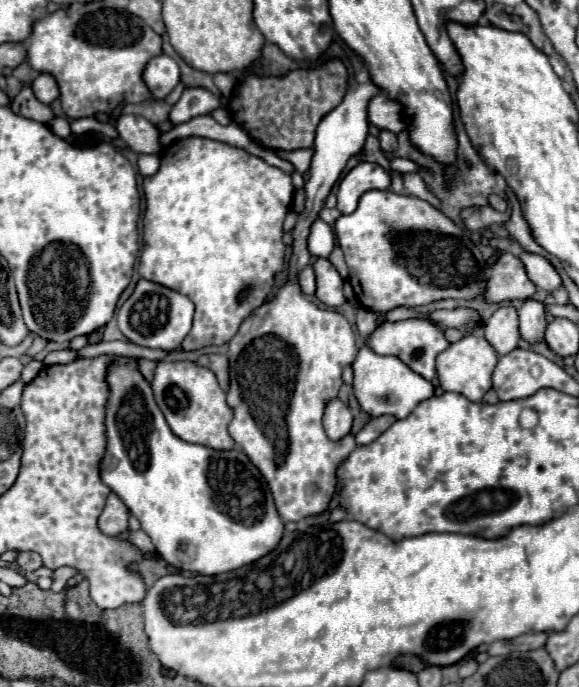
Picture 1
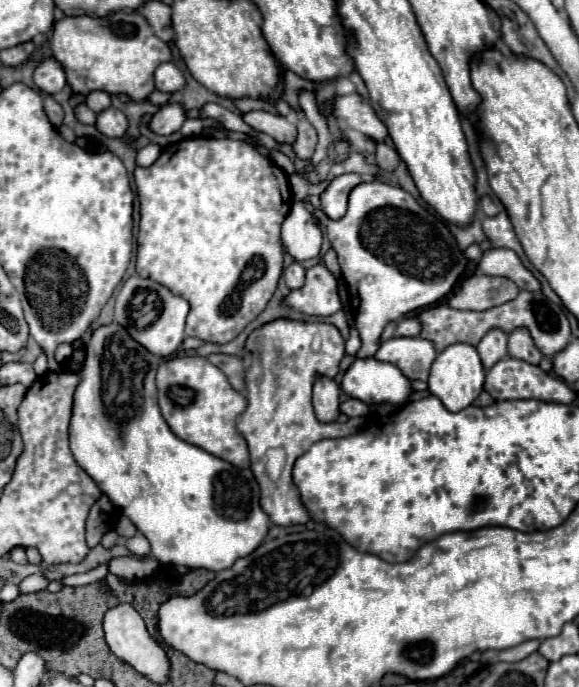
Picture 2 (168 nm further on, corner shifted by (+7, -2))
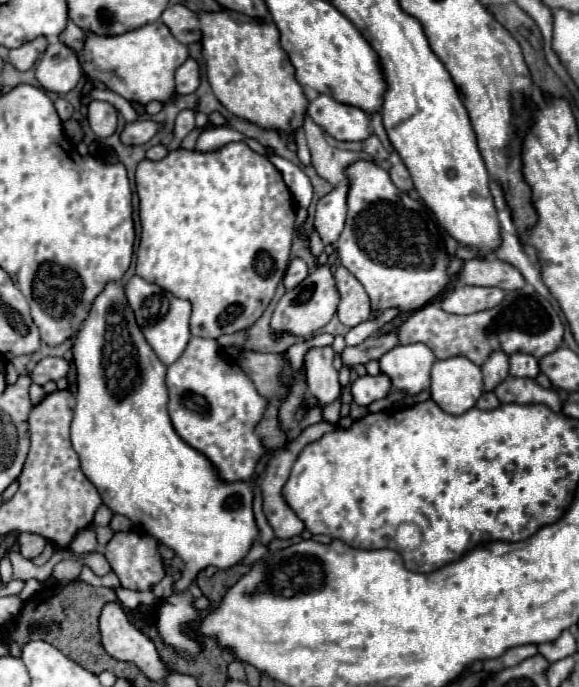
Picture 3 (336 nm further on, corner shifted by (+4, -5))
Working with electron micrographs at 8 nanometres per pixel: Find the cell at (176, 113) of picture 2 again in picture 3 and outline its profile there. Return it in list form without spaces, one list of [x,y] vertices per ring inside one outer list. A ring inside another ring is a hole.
[[[134,121],[134,123],[126,123],[122,133],[120,133],[120,141],[124,145],[142,145],[146,141],[150,141],[156,133],[158,133],[160,125],[154,121]]]

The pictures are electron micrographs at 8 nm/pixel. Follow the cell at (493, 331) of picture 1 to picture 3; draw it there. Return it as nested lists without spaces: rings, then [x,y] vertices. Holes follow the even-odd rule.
[[[496,351],[488,357],[488,361],[482,365],[484,375],[484,391],[494,391],[504,377],[508,377],[508,357],[502,351]]]

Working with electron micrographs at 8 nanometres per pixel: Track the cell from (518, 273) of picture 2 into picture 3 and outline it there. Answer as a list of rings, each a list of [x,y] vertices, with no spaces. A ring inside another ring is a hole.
[[[470,259],[464,261],[458,279],[464,285],[498,287],[502,291],[514,291],[524,287],[524,277],[512,265],[498,259]]]

